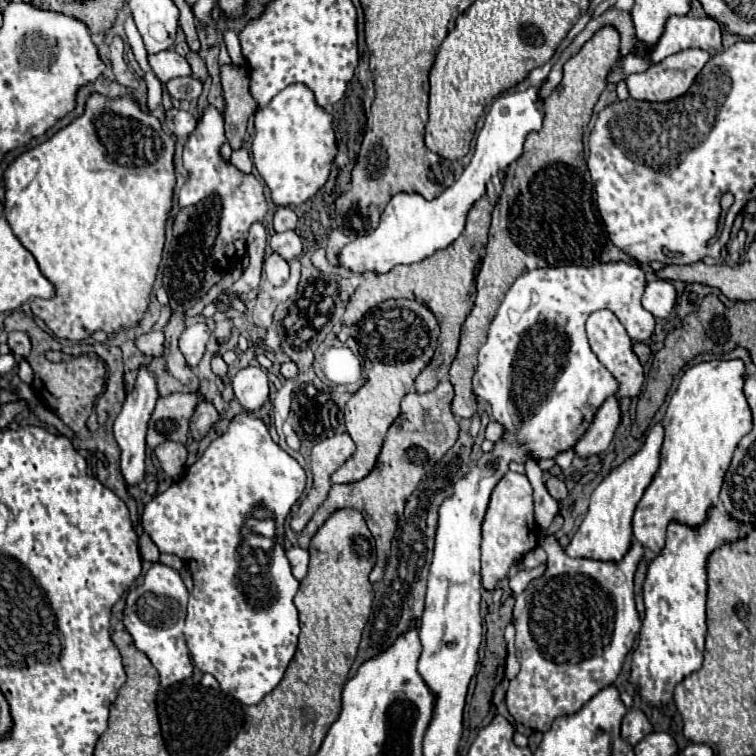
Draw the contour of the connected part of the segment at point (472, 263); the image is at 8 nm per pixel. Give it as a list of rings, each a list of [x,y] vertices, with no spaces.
[[[483,196],[473,204],[469,210],[469,220],[465,224],[465,232],[449,246],[445,252],[435,252],[433,256],[427,256],[425,260],[409,266],[397,266],[387,274],[375,274],[375,272],[365,272],[361,286],[351,294],[347,312],[345,312],[345,322],[353,324],[363,318],[363,314],[389,300],[389,298],[411,298],[421,304],[425,304],[437,318],[441,326],[439,334],[439,346],[435,350],[433,360],[429,366],[415,378],[415,388],[417,392],[429,392],[433,390],[443,378],[447,378],[447,372],[451,368],[451,362],[457,354],[457,344],[459,344],[459,328],[467,314],[473,308],[473,292],[475,292],[475,272],[481,262],[485,244],[488,242],[489,222],[491,222],[491,210],[493,204],[489,196]]]

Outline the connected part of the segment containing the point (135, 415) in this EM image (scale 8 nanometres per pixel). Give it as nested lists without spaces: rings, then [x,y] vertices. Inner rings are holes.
[[[141,366],[139,368],[139,376],[137,376],[137,382],[135,382],[135,388],[133,392],[127,396],[119,416],[115,418],[115,424],[113,424],[113,432],[115,432],[115,440],[117,444],[121,446],[121,472],[123,472],[123,478],[129,486],[133,484],[139,484],[145,477],[145,459],[146,459],[146,432],[147,422],[155,410],[155,402],[159,398],[159,392],[157,392],[157,384],[155,384],[155,378],[153,374]]]

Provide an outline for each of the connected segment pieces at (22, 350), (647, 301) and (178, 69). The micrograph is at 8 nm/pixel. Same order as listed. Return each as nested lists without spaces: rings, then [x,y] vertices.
[[[11,332],[7,344],[9,344],[9,348],[11,348],[11,352],[15,356],[23,356],[25,358],[31,352],[31,340],[29,340],[29,336],[25,332]]]
[[[653,280],[647,282],[643,294],[643,308],[649,310],[657,318],[667,318],[675,306],[675,288],[667,280]]]
[[[163,50],[157,54],[147,54],[149,66],[155,72],[155,76],[161,82],[167,82],[175,76],[189,76],[191,68],[183,56],[179,56],[175,50]]]

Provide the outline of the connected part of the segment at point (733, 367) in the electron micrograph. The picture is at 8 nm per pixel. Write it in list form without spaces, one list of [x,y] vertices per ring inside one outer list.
[[[731,360],[731,362],[701,362],[685,370],[681,376],[681,382],[675,390],[675,394],[669,400],[663,428],[665,428],[665,440],[661,446],[661,462],[659,470],[655,472],[651,484],[647,486],[641,502],[637,504],[635,516],[633,516],[633,536],[637,542],[643,544],[643,548],[649,548],[655,556],[659,556],[665,548],[667,538],[667,526],[671,522],[685,524],[693,530],[705,524],[709,518],[709,510],[715,508],[719,502],[723,476],[729,468],[731,456],[739,440],[749,432],[751,424],[751,412],[749,404],[745,402],[745,396],[741,392],[743,388],[743,362]]]

